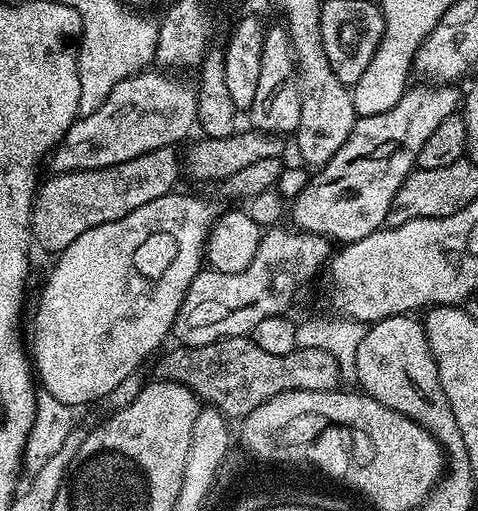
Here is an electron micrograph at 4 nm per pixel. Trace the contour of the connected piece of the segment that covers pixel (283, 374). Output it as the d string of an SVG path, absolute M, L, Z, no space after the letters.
M251 336L246 337L223 337L214 343L175 346L176 349L164 354L156 365L155 376L161 380L178 382L187 386L196 394L199 400L208 404L211 408L219 410L229 419L243 419L254 407L260 406L266 399L273 398L276 394L286 391L322 391L323 393L335 392L339 388L342 370L336 357L321 348L297 346L297 349L289 354L268 354L259 345L254 343Z

